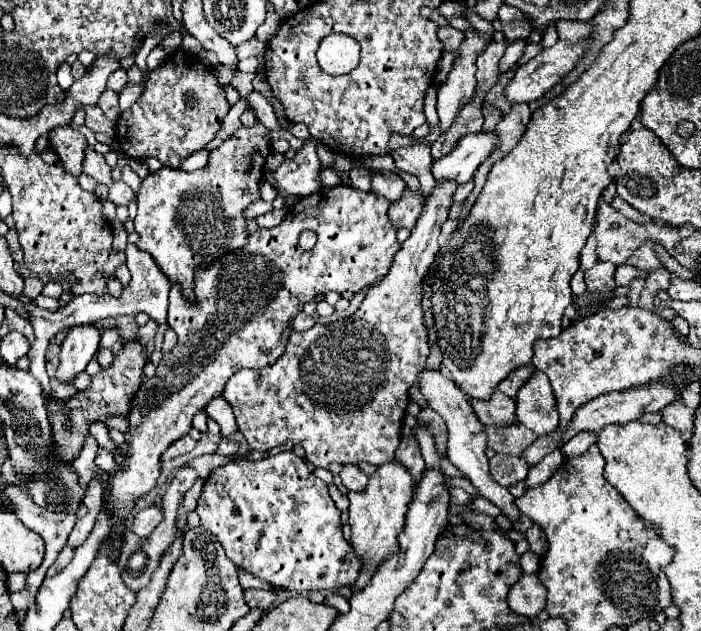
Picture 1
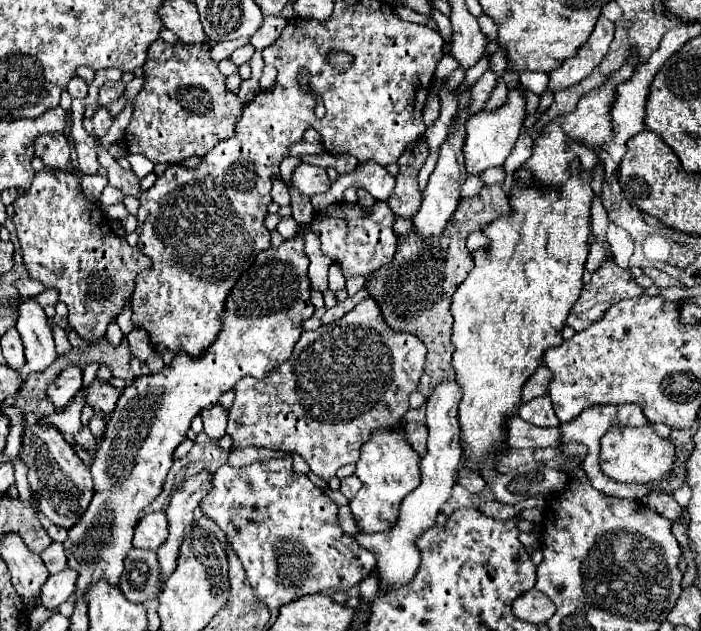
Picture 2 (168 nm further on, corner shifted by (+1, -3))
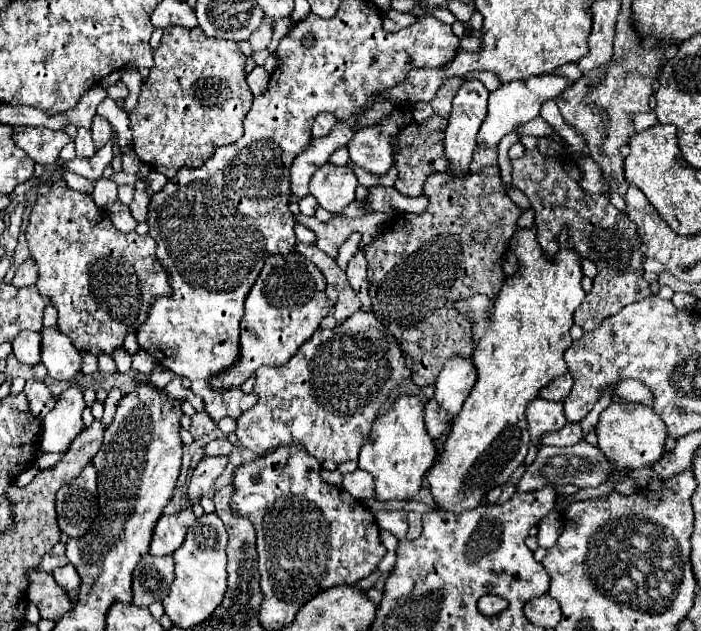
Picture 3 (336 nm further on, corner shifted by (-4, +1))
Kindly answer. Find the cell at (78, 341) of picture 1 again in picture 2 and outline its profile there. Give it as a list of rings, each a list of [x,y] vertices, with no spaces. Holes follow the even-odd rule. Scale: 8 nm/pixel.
[[[68,366],[48,388],[48,400],[54,404],[54,410],[64,410],[70,400],[78,394],[82,386],[82,370],[80,366]]]

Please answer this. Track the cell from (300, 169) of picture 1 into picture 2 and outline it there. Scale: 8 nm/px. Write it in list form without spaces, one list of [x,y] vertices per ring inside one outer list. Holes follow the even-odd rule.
[[[300,164],[294,170],[292,186],[298,188],[306,196],[314,196],[314,194],[328,192],[330,186],[332,186],[332,182],[330,182],[330,178],[328,178],[328,174],[326,174],[324,168],[312,166],[312,164]]]

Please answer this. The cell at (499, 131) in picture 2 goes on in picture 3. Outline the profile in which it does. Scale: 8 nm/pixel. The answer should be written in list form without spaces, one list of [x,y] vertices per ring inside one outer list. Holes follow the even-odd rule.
[[[537,76],[537,78],[529,78],[529,80],[517,80],[517,82],[507,82],[503,84],[499,90],[489,94],[489,110],[487,116],[477,132],[477,146],[479,148],[497,148],[501,138],[509,132],[513,132],[515,128],[523,126],[525,122],[529,122],[531,118],[539,116],[539,108],[545,100],[557,98],[571,82],[567,78],[561,76]]]

